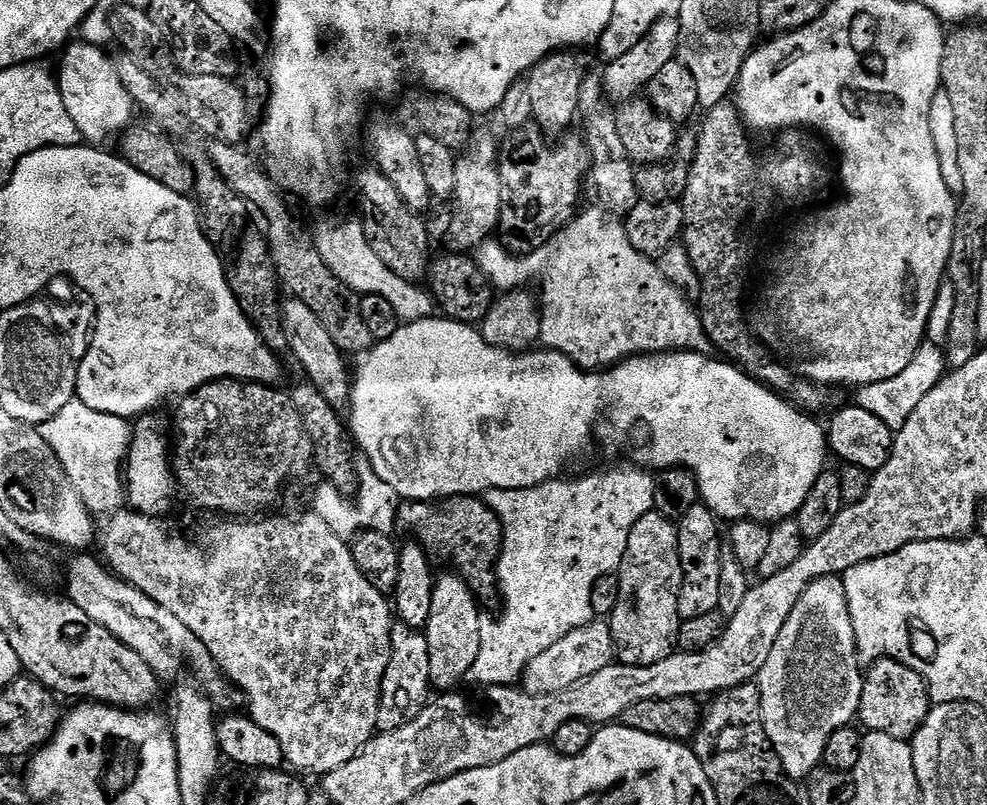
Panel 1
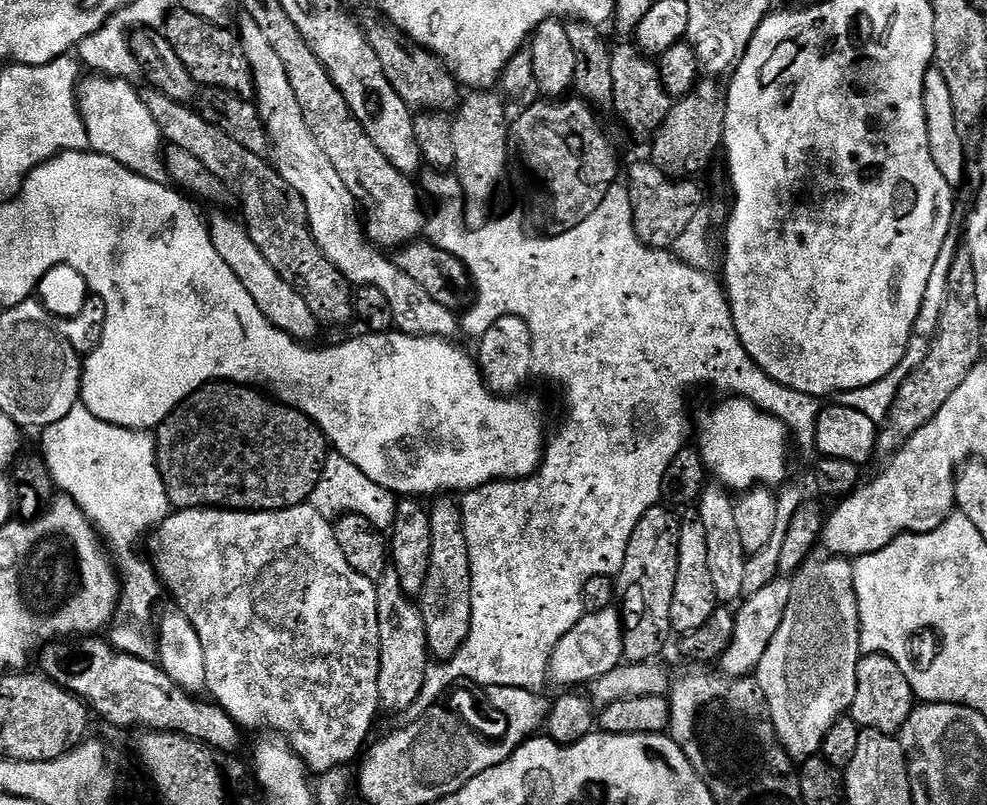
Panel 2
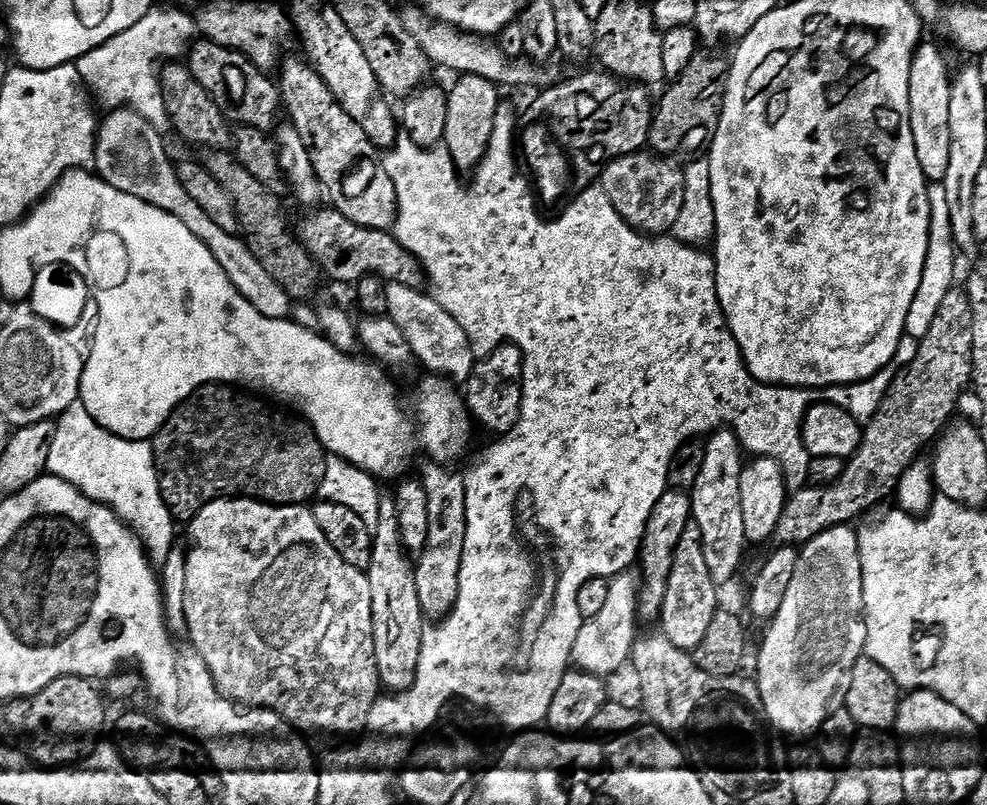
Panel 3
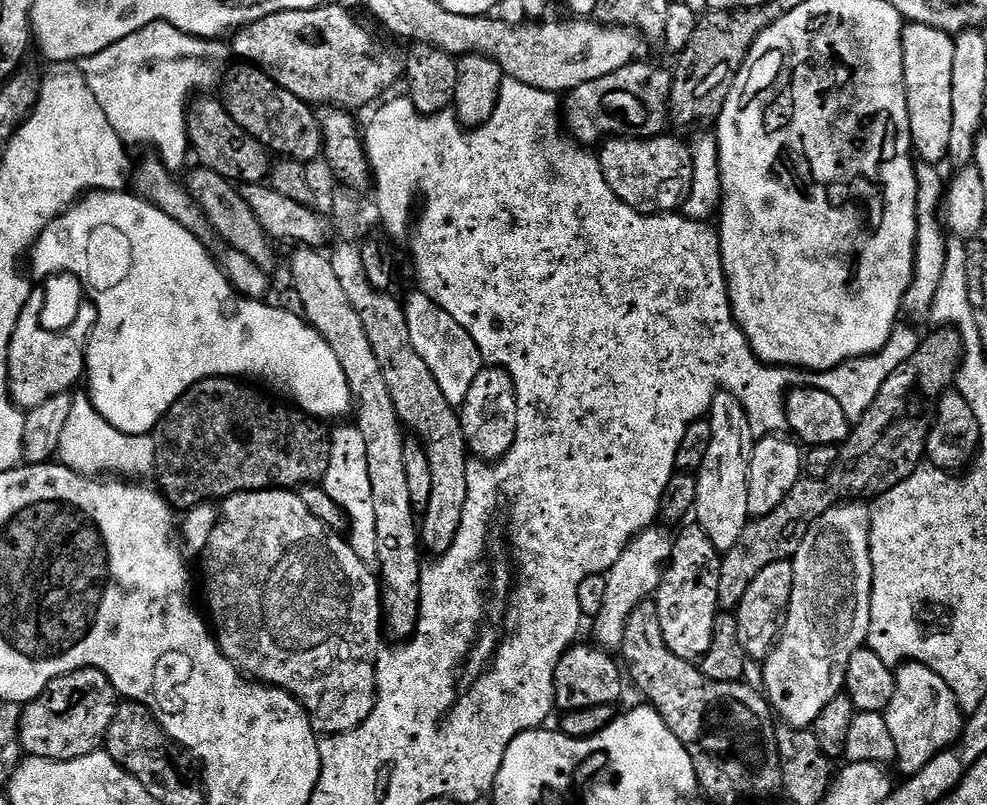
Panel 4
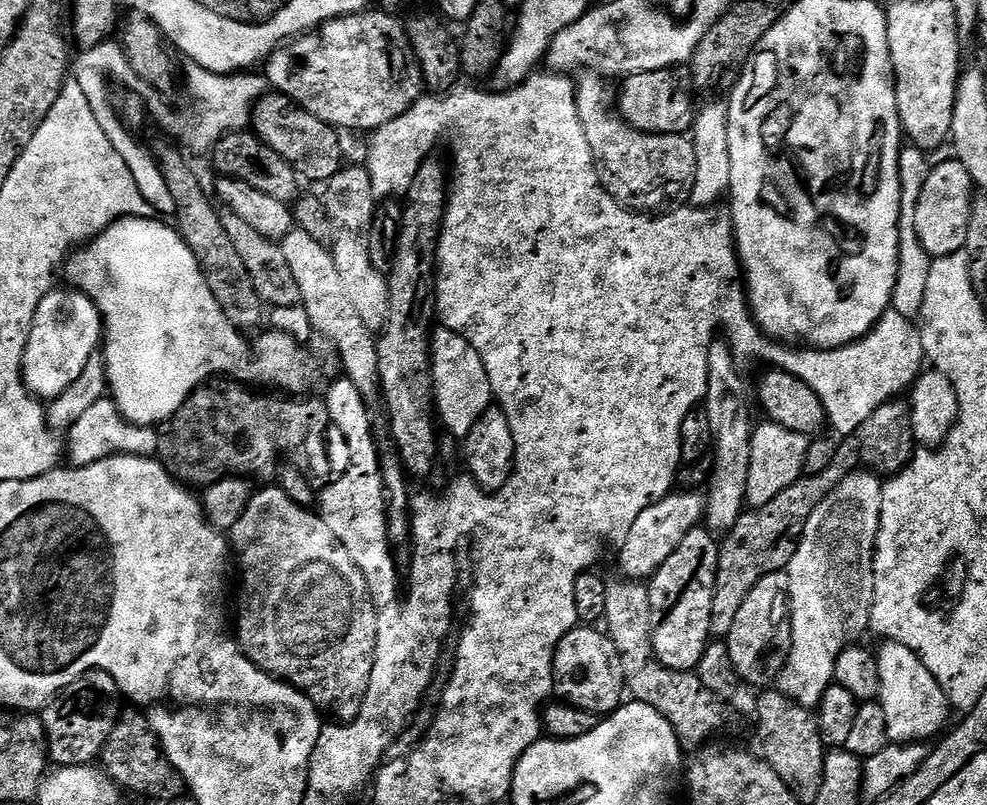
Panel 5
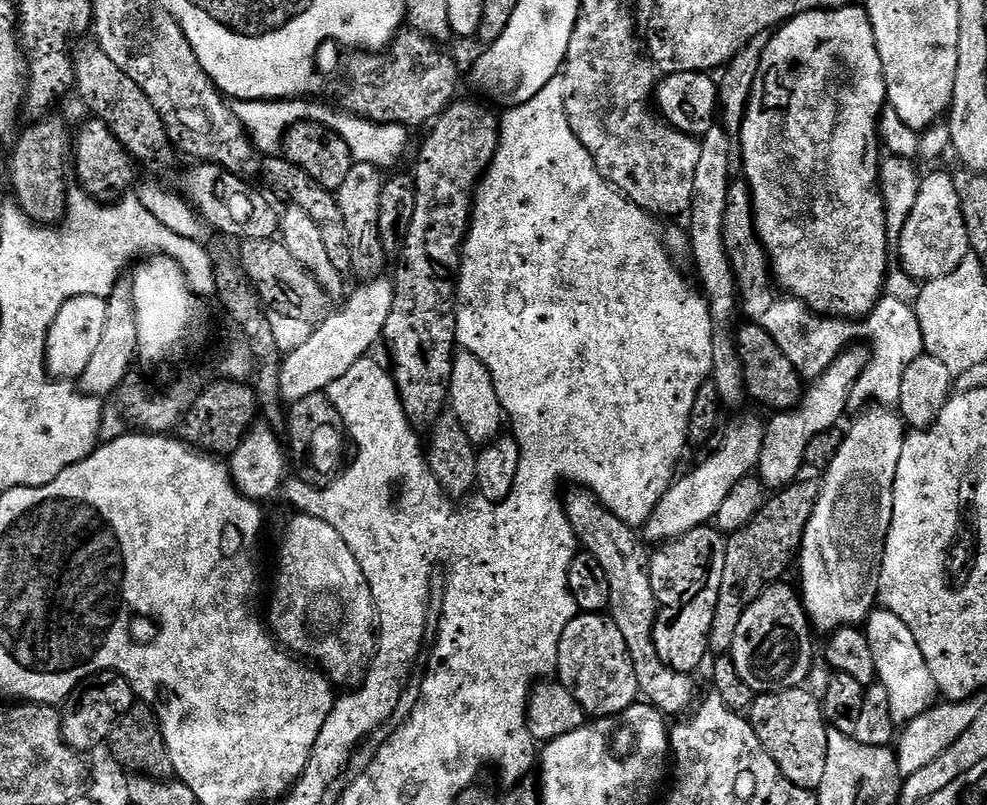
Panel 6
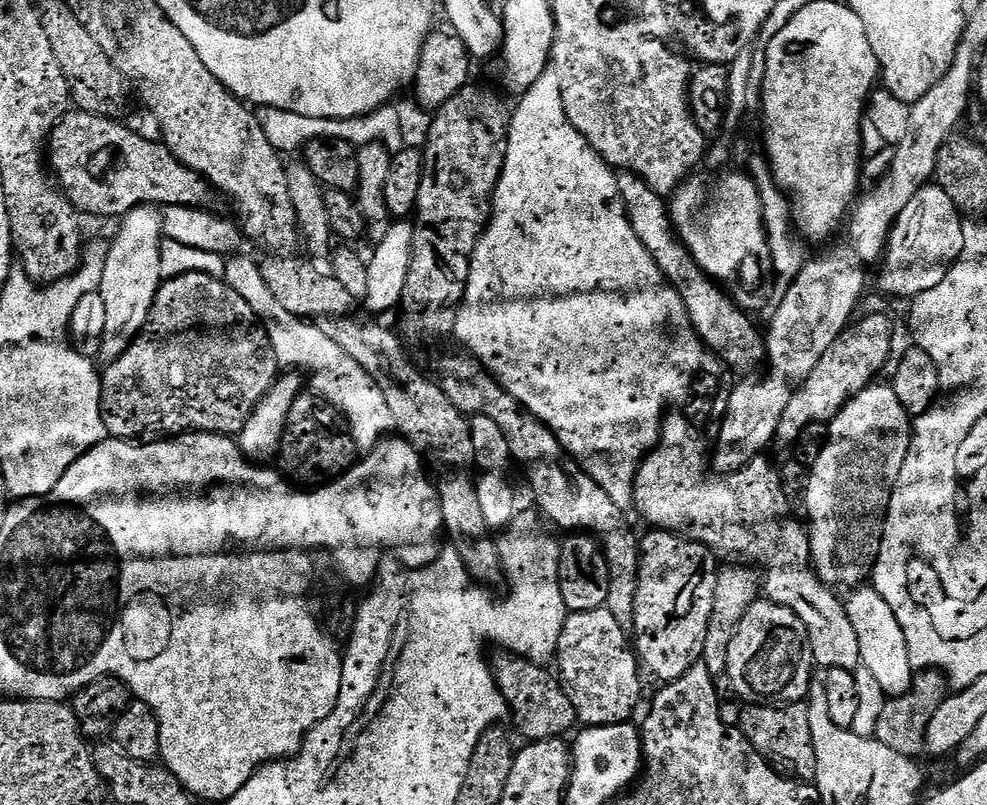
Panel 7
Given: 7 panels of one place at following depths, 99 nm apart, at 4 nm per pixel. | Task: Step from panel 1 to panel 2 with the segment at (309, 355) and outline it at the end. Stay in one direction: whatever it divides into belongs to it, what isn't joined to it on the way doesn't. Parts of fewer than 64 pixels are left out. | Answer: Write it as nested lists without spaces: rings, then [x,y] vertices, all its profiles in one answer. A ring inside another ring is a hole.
[[[216,212],[212,217],[207,217],[206,223],[214,242],[214,250],[218,250],[222,262],[226,262],[230,270],[234,270],[238,282],[246,286],[258,310],[262,310],[262,314],[275,328],[281,328],[283,332],[301,342],[315,341],[312,339],[319,334],[320,328],[322,329],[316,313],[310,310],[310,306],[306,306],[306,298],[302,298],[302,294],[298,294],[292,284],[287,284],[278,274],[278,270],[274,270],[274,266],[266,262],[266,258],[262,258],[262,250],[254,246],[247,227],[237,217],[236,220],[224,212]]]

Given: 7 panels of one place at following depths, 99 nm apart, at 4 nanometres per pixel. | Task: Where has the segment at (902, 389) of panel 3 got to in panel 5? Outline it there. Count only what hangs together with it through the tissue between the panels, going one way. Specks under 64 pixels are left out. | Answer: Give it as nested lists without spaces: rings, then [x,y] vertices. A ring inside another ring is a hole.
[[[897,398],[878,406],[862,426],[858,426],[849,436],[848,441],[840,444],[834,462],[830,462],[827,470],[817,476],[804,476],[794,486],[786,486],[778,498],[766,502],[766,506],[745,511],[737,520],[737,524],[723,537],[720,544],[720,557],[714,586],[714,606],[710,614],[712,636],[726,638],[730,634],[730,626],[734,626],[734,617],[742,602],[746,602],[746,594],[766,574],[785,571],[788,563],[794,558],[796,545],[806,530],[806,522],[810,522],[810,514],[818,510],[818,506],[844,481],[849,474],[861,466],[877,474],[895,474],[904,469],[912,461],[914,441],[912,438],[912,417],[907,403]]]

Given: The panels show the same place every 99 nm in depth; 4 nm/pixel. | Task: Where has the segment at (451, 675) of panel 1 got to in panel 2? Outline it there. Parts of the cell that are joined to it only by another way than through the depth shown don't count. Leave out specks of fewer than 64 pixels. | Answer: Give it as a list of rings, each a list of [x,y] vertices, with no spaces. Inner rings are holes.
[[[440,494],[431,501],[430,570],[418,597],[429,653],[440,662],[453,656],[466,642],[472,618],[472,567],[464,533],[464,513],[461,505],[452,500],[455,499],[451,495]]]

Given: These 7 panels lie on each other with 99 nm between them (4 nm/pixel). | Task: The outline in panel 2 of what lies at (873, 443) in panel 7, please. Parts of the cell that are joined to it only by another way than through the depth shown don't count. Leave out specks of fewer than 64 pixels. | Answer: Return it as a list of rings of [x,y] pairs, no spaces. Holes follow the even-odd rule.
[[[809,559],[791,577],[792,597],[782,626],[778,626],[778,634],[774,634],[754,673],[768,703],[776,736],[796,762],[815,757],[826,738],[826,730],[851,709],[862,655],[853,561],[816,559]]]

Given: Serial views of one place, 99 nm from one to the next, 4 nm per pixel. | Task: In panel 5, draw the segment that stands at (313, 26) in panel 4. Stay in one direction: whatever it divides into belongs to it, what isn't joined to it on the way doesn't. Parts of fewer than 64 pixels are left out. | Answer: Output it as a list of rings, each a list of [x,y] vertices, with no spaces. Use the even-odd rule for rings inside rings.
[[[365,10],[355,16],[340,16],[321,24],[318,34],[305,34],[295,41],[296,56],[280,50],[267,61],[266,80],[277,93],[304,108],[314,118],[337,130],[353,128],[371,133],[406,114],[425,95],[424,75],[408,41],[408,29],[388,10]]]

